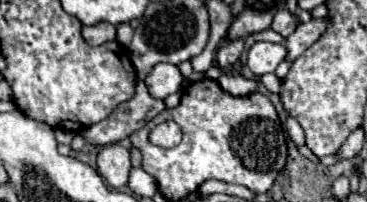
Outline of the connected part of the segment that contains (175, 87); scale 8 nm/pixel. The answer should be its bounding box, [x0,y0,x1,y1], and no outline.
[146,64,184,100]

